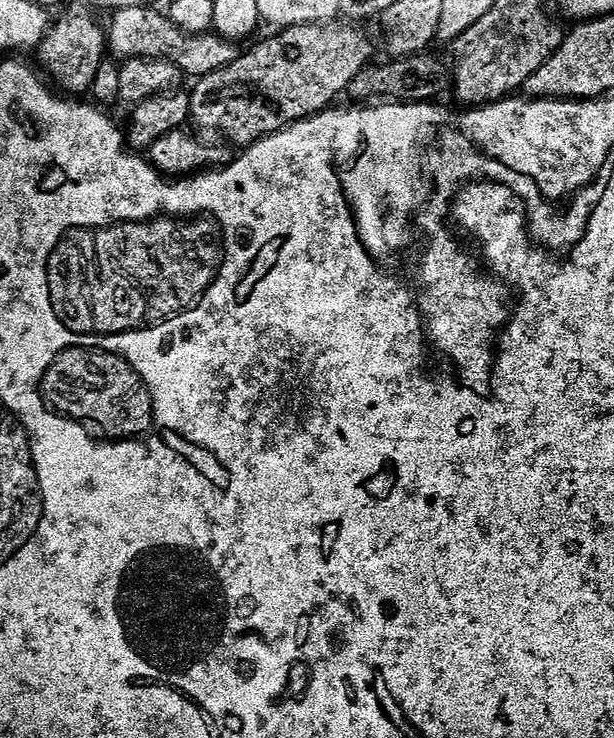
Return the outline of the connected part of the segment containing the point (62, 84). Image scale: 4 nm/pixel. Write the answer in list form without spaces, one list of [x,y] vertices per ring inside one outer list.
[[[72,8],[69,12],[63,12],[59,13],[61,16],[57,20],[55,17],[49,23],[48,33],[38,49],[38,68],[61,93],[76,98],[91,89],[94,74],[98,74],[98,66],[102,66],[106,59],[106,28],[91,16],[91,11],[88,13],[80,8]]]

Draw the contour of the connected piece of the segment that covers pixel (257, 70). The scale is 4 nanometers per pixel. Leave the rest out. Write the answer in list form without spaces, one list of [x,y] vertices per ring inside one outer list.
[[[329,22],[326,24],[303,24],[302,26],[294,26],[293,28],[286,28],[277,31],[276,36],[272,36],[269,40],[264,40],[261,44],[253,46],[249,52],[241,51],[234,62],[230,62],[222,70],[214,70],[214,74],[209,76],[199,77],[195,81],[196,89],[191,89],[190,95],[192,97],[192,114],[193,121],[200,120],[200,124],[204,128],[220,128],[219,135],[223,137],[229,145],[247,146],[250,144],[257,144],[262,138],[273,136],[275,132],[280,132],[283,128],[288,127],[289,124],[295,124],[297,120],[304,120],[308,116],[314,116],[317,112],[324,111],[325,108],[335,105],[336,100],[341,95],[342,97],[347,93],[350,82],[354,82],[354,78],[364,68],[368,67],[372,56],[372,44],[368,41],[368,36],[364,32],[359,32],[359,27],[353,26],[348,22]]]

